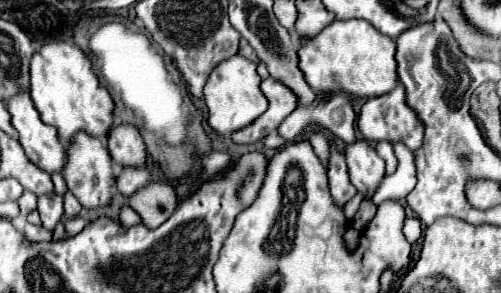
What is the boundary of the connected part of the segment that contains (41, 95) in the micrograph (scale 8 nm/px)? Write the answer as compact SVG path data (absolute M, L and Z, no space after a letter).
M50 42L34 52L30 62L30 96L42 116L42 122L54 126L64 144L70 142L80 130L88 132L90 136L104 138L112 126L112 98L98 82L90 60L76 44Z

